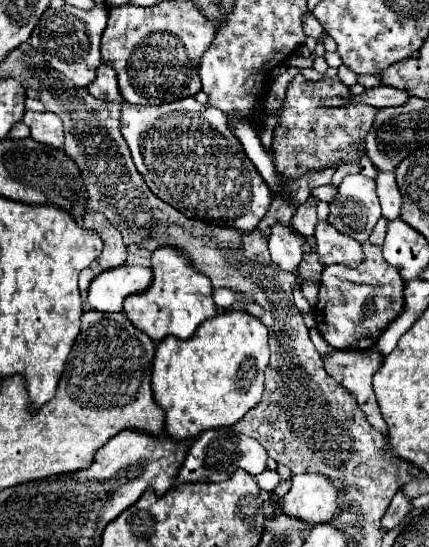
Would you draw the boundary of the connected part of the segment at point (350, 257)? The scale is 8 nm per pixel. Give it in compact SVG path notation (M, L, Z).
M324 221L316 225L314 237L316 237L316 253L320 255L322 265L340 263L346 267L356 267L364 259L364 249L358 241L342 235Z

